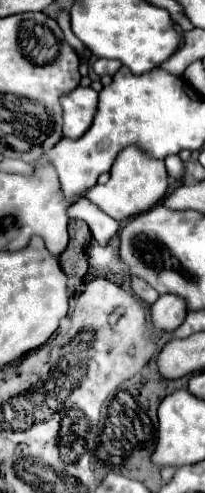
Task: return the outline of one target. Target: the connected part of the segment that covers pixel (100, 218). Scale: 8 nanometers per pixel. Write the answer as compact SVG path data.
M80 199L68 209L68 215L72 219L82 219L88 223L92 237L100 243L106 245L108 239L120 229L120 223L116 219L110 219L106 213L102 213L96 205L90 205L88 199Z

